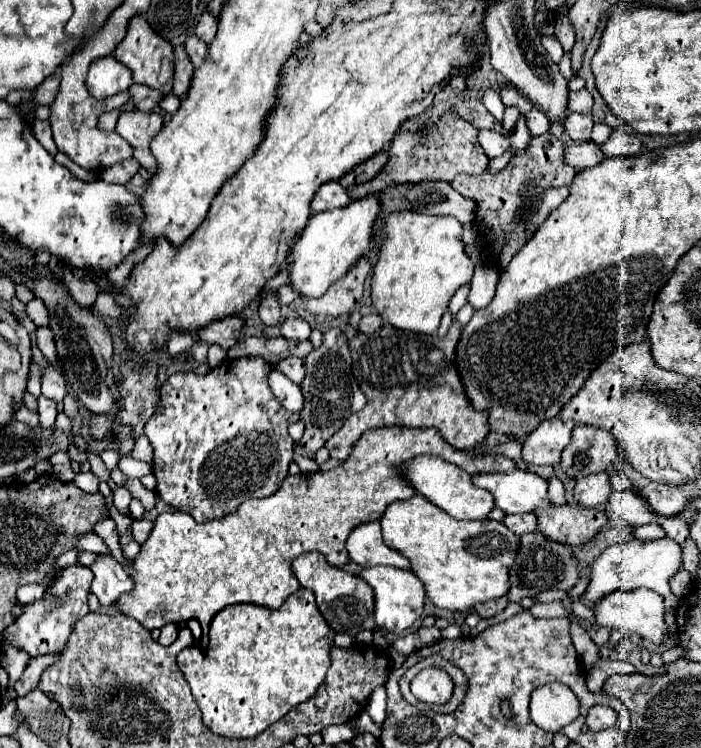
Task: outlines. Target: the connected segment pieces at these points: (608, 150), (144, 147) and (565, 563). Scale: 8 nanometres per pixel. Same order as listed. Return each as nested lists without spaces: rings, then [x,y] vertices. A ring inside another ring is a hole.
[[[615,130],[607,144],[601,144],[601,152],[605,156],[633,156],[641,152],[641,142],[635,136],[629,136],[621,130]]]
[[[137,108],[121,112],[115,126],[115,132],[131,144],[133,158],[149,172],[157,168],[157,162],[149,150],[149,142],[161,130],[161,126],[163,126],[161,114],[141,112]]]
[[[529,532],[519,536],[519,550],[515,564],[509,568],[509,602],[519,602],[519,598],[535,596],[545,590],[571,590],[579,582],[579,566],[573,554],[573,546],[553,542],[545,538],[541,532]]]

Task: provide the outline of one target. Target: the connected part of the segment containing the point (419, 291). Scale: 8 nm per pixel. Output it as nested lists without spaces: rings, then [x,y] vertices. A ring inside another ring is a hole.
[[[393,212],[383,220],[383,240],[379,242],[379,256],[371,276],[371,302],[377,314],[395,328],[411,330],[419,334],[433,334],[439,328],[441,316],[455,290],[469,284],[473,276],[473,262],[467,258],[463,240],[463,226],[449,216],[431,216],[419,212]]]

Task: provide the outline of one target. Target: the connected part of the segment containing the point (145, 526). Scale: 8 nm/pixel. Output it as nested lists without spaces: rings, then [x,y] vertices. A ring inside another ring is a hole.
[[[143,518],[143,520],[133,520],[131,528],[133,528],[133,538],[135,538],[139,544],[143,544],[143,542],[147,540],[147,536],[149,536],[151,528],[153,528],[153,522],[151,522],[149,518]]]

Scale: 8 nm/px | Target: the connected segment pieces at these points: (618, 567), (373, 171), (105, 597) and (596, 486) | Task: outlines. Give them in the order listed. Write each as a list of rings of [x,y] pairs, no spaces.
[[[665,536],[659,540],[629,540],[625,544],[617,544],[601,552],[601,556],[591,566],[591,582],[583,596],[583,602],[591,608],[597,598],[613,592],[613,590],[635,590],[635,588],[651,588],[665,596],[665,609],[673,612],[681,598],[676,597],[670,589],[669,580],[683,568],[683,546]]]
[[[379,152],[379,154],[375,154],[373,158],[365,160],[363,164],[355,166],[351,172],[347,172],[347,174],[339,180],[339,184],[341,184],[343,188],[351,188],[353,184],[369,182],[369,180],[373,180],[373,178],[383,170],[383,166],[385,166],[387,160],[389,160],[389,154],[387,154],[387,152]]]
[[[99,554],[89,568],[95,574],[91,592],[101,600],[103,606],[113,608],[113,602],[133,588],[133,580],[129,578],[127,570],[111,554]]]
[[[607,472],[601,474],[589,474],[583,478],[577,478],[575,484],[575,500],[581,506],[597,508],[601,504],[607,504],[611,496],[611,480]]]

